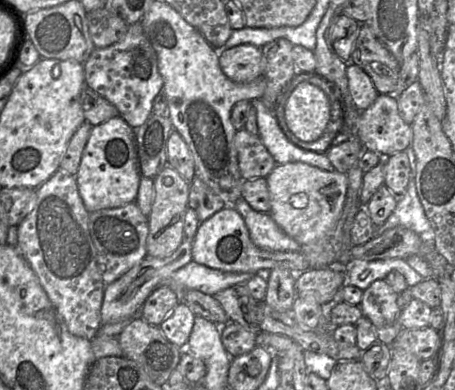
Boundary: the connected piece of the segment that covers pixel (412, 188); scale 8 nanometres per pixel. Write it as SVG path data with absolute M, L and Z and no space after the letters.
M411 147L404 152L409 152L409 161L411 166L408 187L406 192L402 196L398 197L396 208L384 225L375 229L375 237L382 235L387 230L401 226L417 233L424 244L433 244L435 233L426 217L416 190L415 155Z

